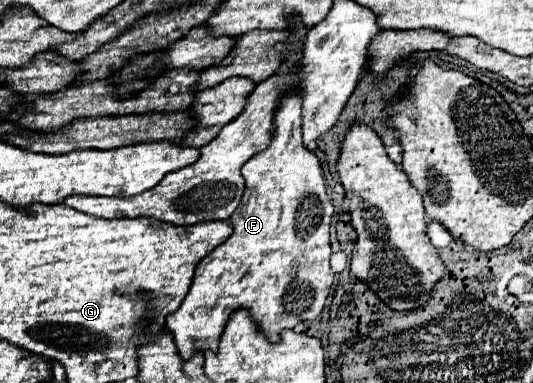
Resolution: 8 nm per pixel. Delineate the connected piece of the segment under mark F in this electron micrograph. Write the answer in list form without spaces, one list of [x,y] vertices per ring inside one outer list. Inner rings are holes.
[[[291,87],[281,95],[279,107],[275,109],[275,131],[269,147],[255,153],[241,167],[241,175],[245,177],[245,191],[239,207],[231,215],[233,233],[197,265],[193,285],[185,301],[175,313],[167,315],[167,329],[173,333],[177,351],[183,359],[189,359],[195,351],[215,351],[223,327],[231,311],[237,307],[249,309],[259,329],[271,341],[277,341],[283,329],[293,329],[297,323],[315,319],[323,311],[329,287],[333,283],[333,271],[329,267],[329,225],[333,217],[333,205],[327,201],[325,177],[317,155],[303,147],[301,97],[303,93],[297,87]]]

